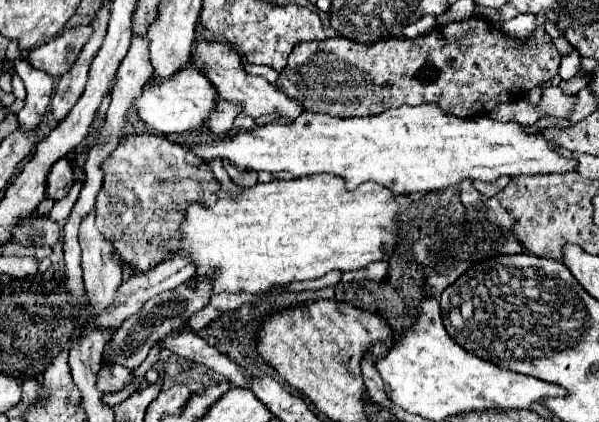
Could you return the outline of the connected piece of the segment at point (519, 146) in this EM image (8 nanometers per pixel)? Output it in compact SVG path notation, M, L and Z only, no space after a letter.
M423 104L423 106L399 106L377 116L365 118L333 118L329 114L315 114L315 112L301 112L301 116L291 124L267 124L255 126L247 132L237 132L231 140L215 138L201 148L191 148L199 158L209 162L211 158L227 158L239 170L265 170L265 172L291 172L295 178L329 172L335 176L345 178L347 190L355 190L361 182L377 182L383 184L397 194L411 194L411 192L431 192L461 184L463 180L481 180L481 182L495 182L501 176L535 176L535 174L567 174L575 172L575 158L563 156L557 150L557 144L551 142L547 136L537 132L529 132L517 120L501 122L485 116L471 116L471 118L455 118L453 114L443 112L441 106Z

